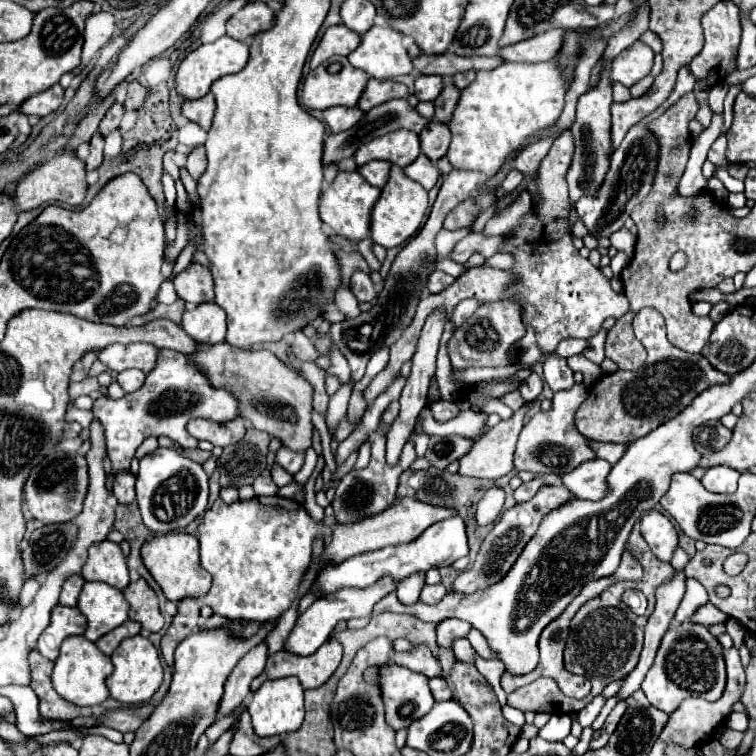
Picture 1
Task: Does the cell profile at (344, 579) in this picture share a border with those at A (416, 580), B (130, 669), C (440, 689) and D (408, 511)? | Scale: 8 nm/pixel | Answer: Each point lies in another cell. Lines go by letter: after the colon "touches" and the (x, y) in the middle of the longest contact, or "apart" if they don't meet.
A: touches (411, 574)
B: apart
C: apart
D: touches (390, 545)

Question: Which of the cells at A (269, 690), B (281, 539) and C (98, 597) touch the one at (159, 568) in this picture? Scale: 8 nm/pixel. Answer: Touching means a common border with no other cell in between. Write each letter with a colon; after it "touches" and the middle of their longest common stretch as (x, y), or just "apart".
A: apart
B: touches (203, 567)
C: apart

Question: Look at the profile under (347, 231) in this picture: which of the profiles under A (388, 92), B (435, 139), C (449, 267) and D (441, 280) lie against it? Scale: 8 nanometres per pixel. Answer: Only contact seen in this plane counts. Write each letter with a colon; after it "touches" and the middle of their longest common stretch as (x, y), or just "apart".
A: apart
B: apart
C: apart
D: apart

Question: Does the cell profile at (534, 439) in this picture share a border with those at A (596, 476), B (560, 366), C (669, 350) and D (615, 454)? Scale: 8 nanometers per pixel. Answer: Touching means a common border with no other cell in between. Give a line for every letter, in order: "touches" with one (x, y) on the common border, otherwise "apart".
A: touches (577, 466)
B: touches (566, 389)
C: touches (574, 415)
D: touches (591, 448)

